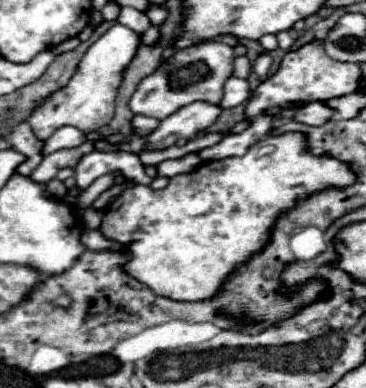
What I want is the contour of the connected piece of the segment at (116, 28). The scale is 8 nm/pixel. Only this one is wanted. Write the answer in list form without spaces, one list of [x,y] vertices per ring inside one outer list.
[[[113,25],[103,37],[99,37],[85,53],[85,57],[79,63],[77,73],[69,81],[65,89],[59,89],[53,93],[43,107],[35,109],[33,115],[29,117],[29,125],[33,133],[39,139],[49,139],[57,129],[71,125],[77,127],[83,133],[91,131],[101,131],[113,117],[113,103],[115,103],[115,93],[119,87],[119,81],[123,77],[123,69],[135,55],[135,47],[139,43],[139,35],[125,25]]]

